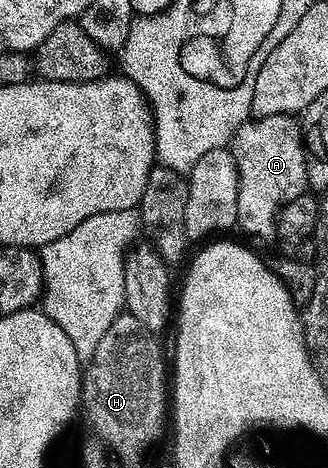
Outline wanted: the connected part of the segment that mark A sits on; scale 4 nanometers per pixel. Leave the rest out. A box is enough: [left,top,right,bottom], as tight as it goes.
[230,115,309,238]

